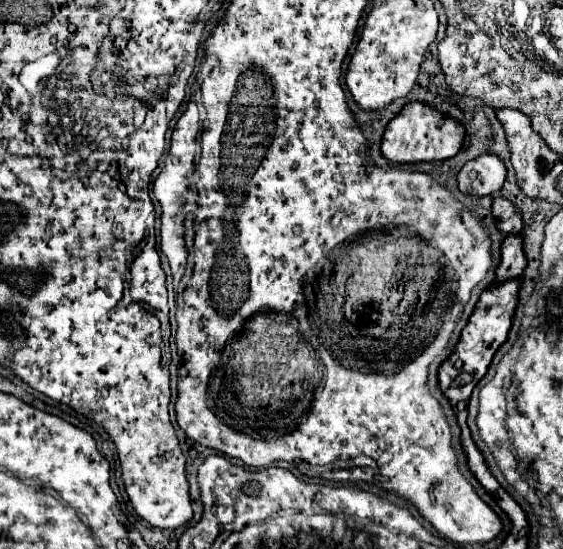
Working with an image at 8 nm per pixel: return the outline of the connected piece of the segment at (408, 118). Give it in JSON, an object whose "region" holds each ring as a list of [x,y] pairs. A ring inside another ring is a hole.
{"region":[[[410,101],[402,111],[388,123],[382,137],[382,155],[396,163],[418,163],[418,161],[440,161],[454,157],[464,141],[464,127],[456,119],[440,113],[436,107],[422,101]]]}

